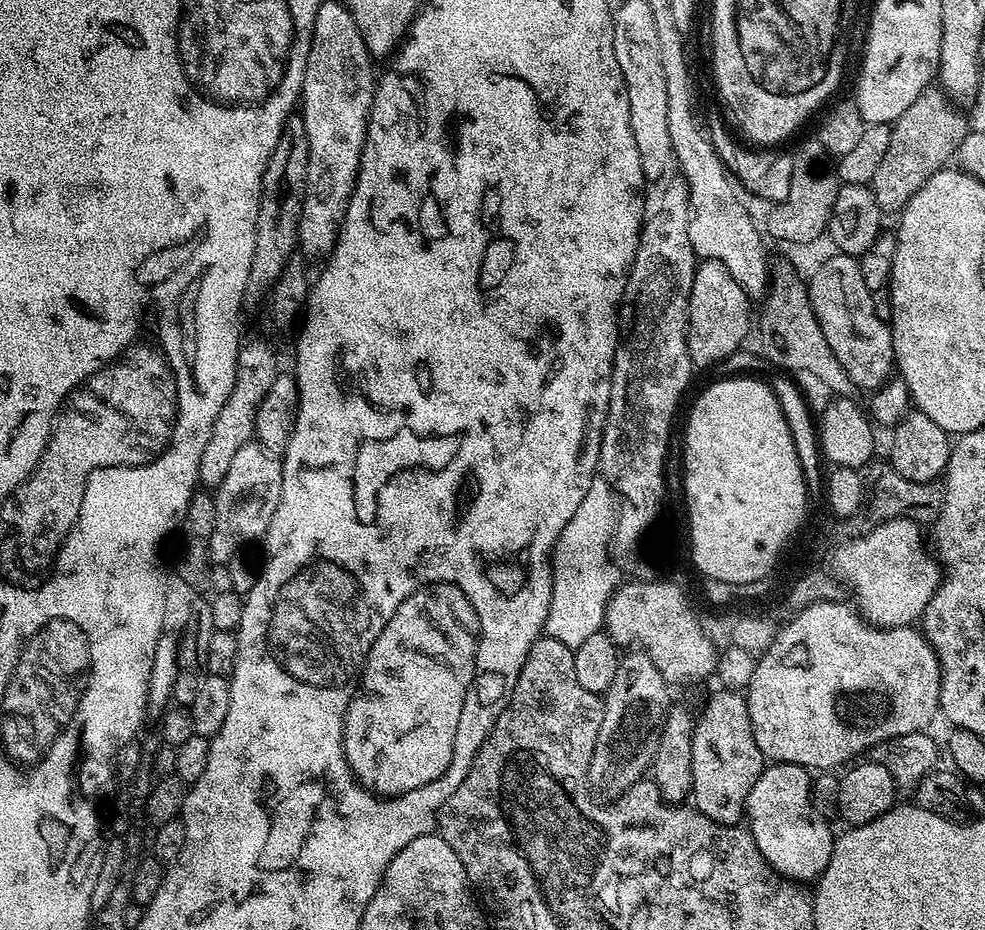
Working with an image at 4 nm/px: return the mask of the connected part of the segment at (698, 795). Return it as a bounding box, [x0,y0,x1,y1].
[691,690,766,825]

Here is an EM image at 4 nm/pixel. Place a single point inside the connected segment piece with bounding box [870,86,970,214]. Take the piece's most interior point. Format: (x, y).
(925, 137)

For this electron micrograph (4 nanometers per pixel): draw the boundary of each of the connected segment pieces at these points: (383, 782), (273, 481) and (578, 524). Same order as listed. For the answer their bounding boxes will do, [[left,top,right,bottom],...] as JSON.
[[344,590,477,798],[209,442,283,565],[543,475,622,650]]

